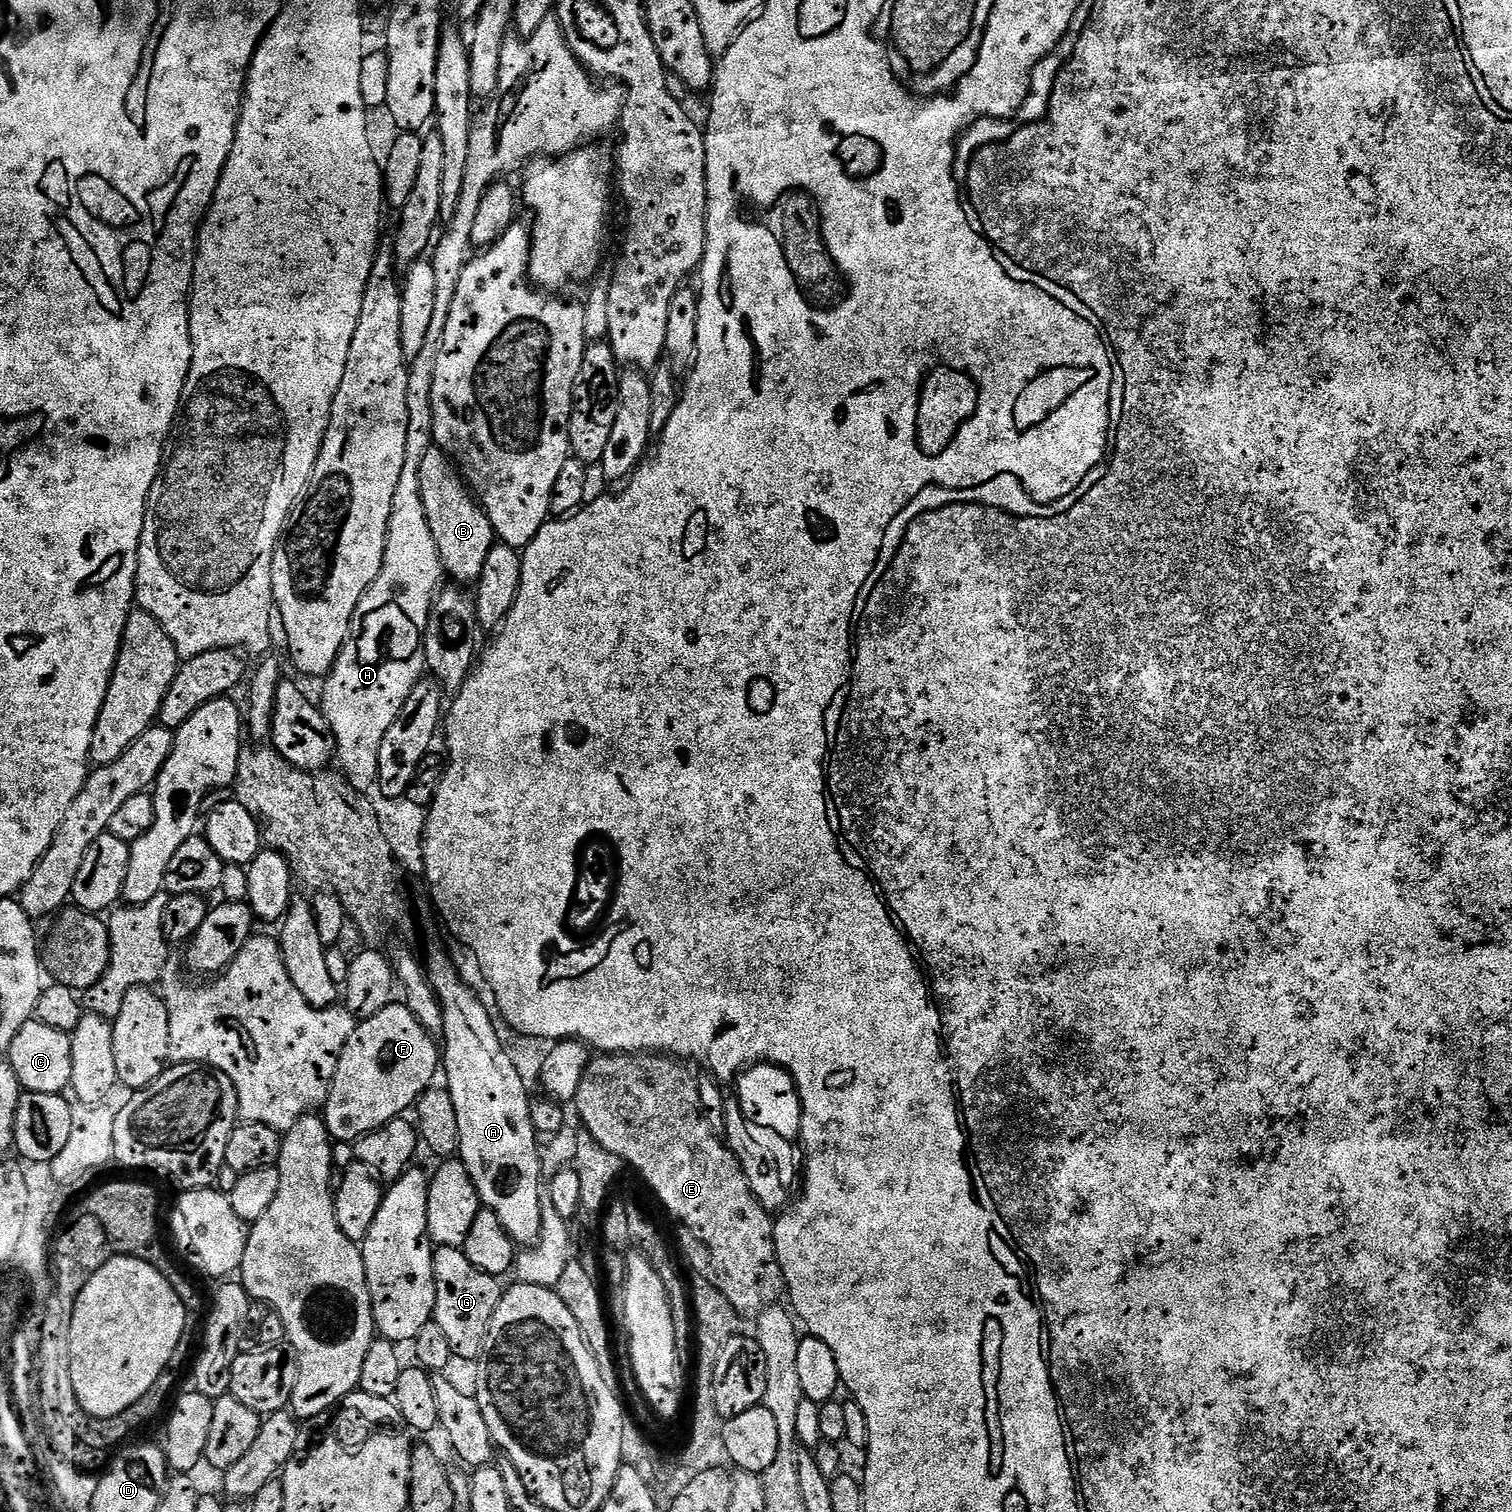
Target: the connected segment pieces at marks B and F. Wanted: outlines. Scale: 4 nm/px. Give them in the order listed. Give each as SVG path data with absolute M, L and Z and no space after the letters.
M433 446L426 458L422 458L420 471L422 506L426 506L426 522L430 522L430 534L434 534L436 549L440 555L440 566L445 573L453 576L460 586L472 586L482 574L486 554L490 554L498 537L493 532L490 518L470 491L452 458L441 448Z
M403 1002L386 1005L368 1020L360 1020L354 1034L346 1042L334 1070L332 1085L328 1091L328 1102L322 1109L322 1119L333 1141L355 1142L368 1132L386 1126L386 1122L399 1120L404 1112L415 1105L417 1098L427 1088L433 1087L435 1076L442 1064L442 1052L437 1041L414 1018L414 1014Z

